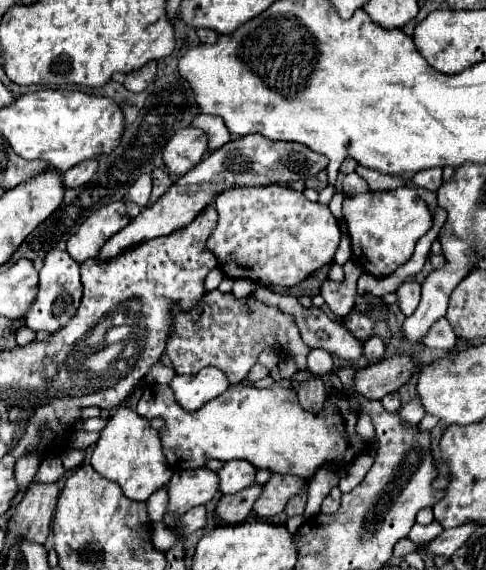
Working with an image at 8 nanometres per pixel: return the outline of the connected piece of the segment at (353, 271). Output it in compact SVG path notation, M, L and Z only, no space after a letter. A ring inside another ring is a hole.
M349 259L343 265L343 273L345 273L343 281L325 279L321 283L321 297L325 299L325 303L337 317L345 317L351 311L351 307L355 305L355 297L357 297L355 285L357 285L357 279L363 273L363 269L353 259Z

